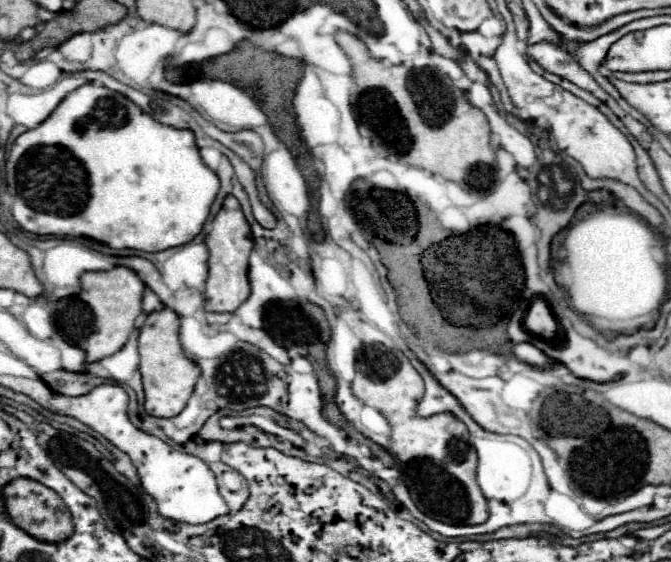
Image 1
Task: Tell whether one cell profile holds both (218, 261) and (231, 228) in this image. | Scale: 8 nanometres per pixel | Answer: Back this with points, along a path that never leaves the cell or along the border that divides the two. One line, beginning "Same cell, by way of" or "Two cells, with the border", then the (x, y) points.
Same cell, by way of (226, 244)

